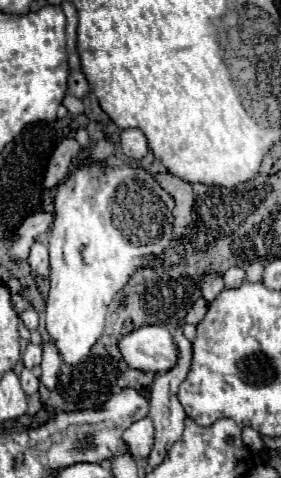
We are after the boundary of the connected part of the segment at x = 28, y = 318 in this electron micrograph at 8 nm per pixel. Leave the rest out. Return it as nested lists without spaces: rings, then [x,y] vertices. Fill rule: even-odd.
[[[28,309],[20,315],[24,325],[30,330],[37,330],[39,326],[39,316],[34,309]]]

